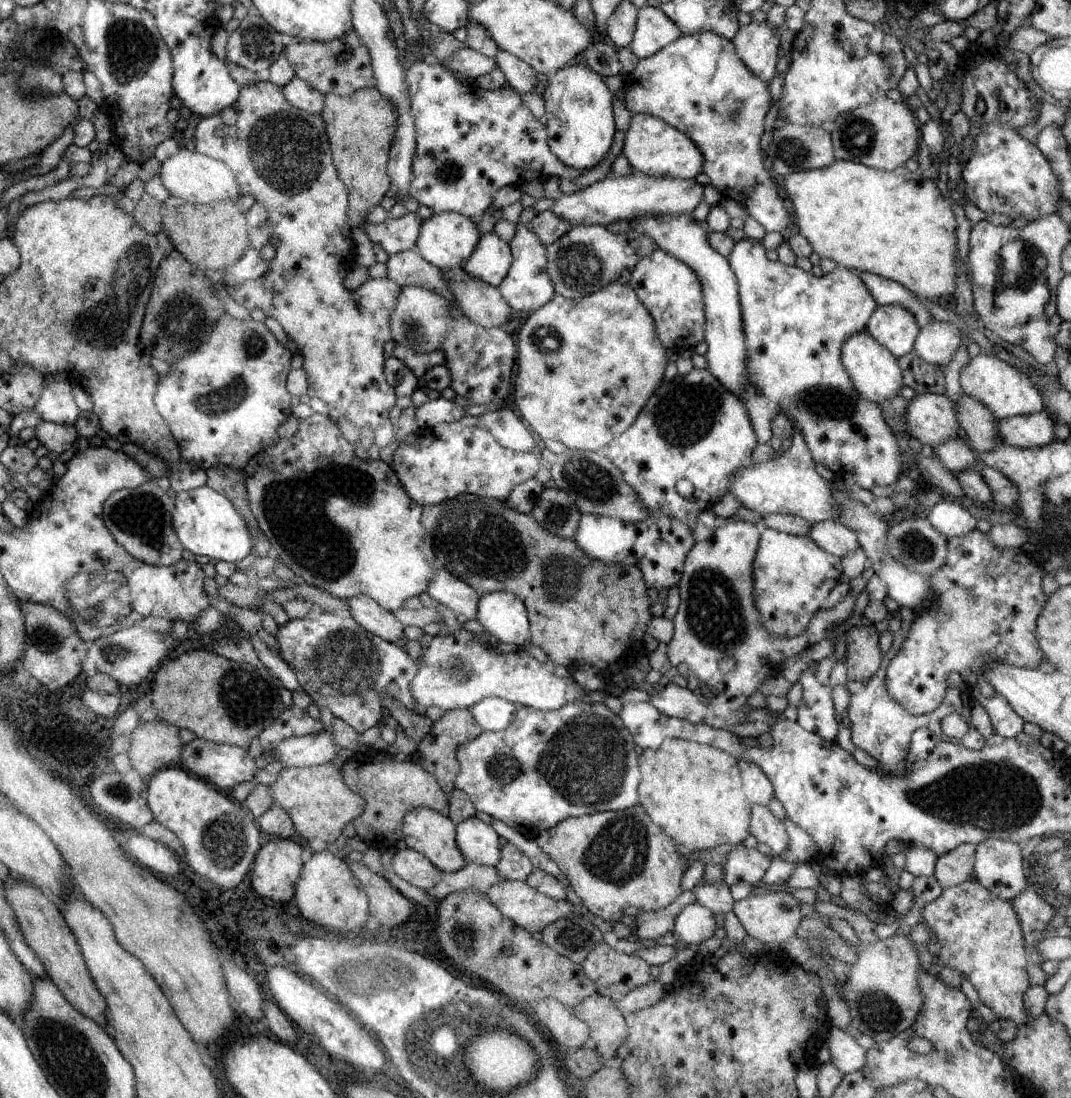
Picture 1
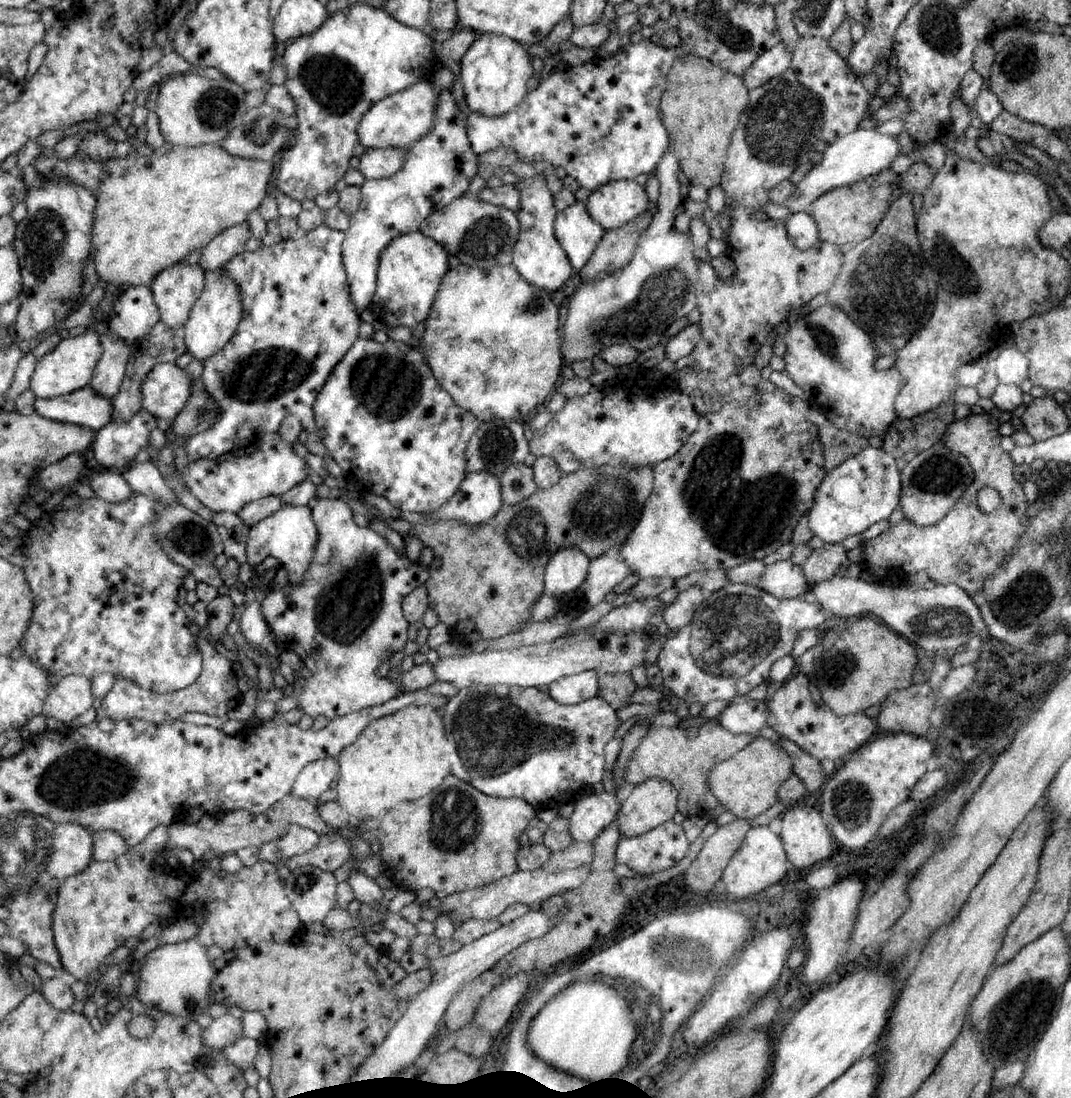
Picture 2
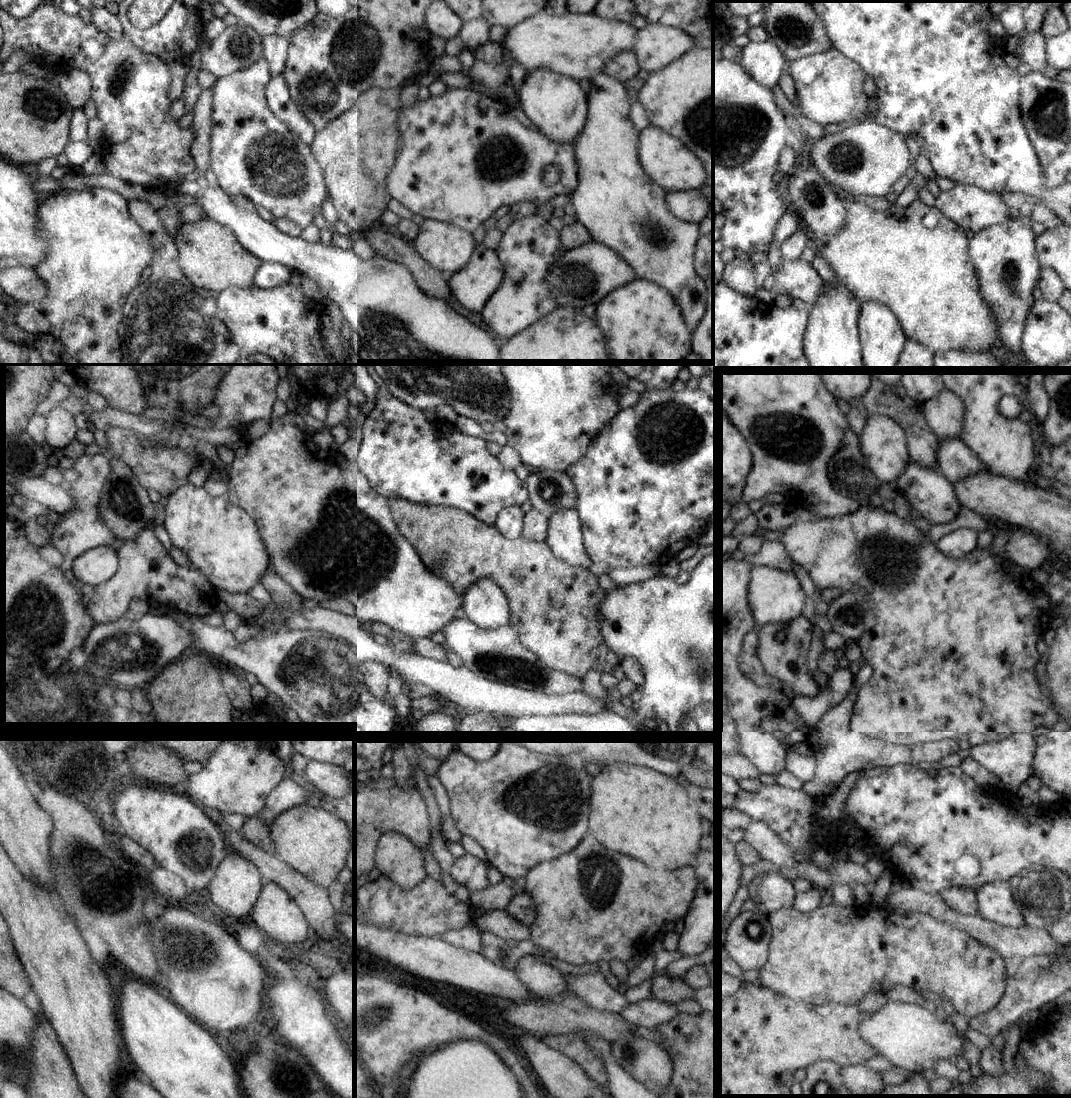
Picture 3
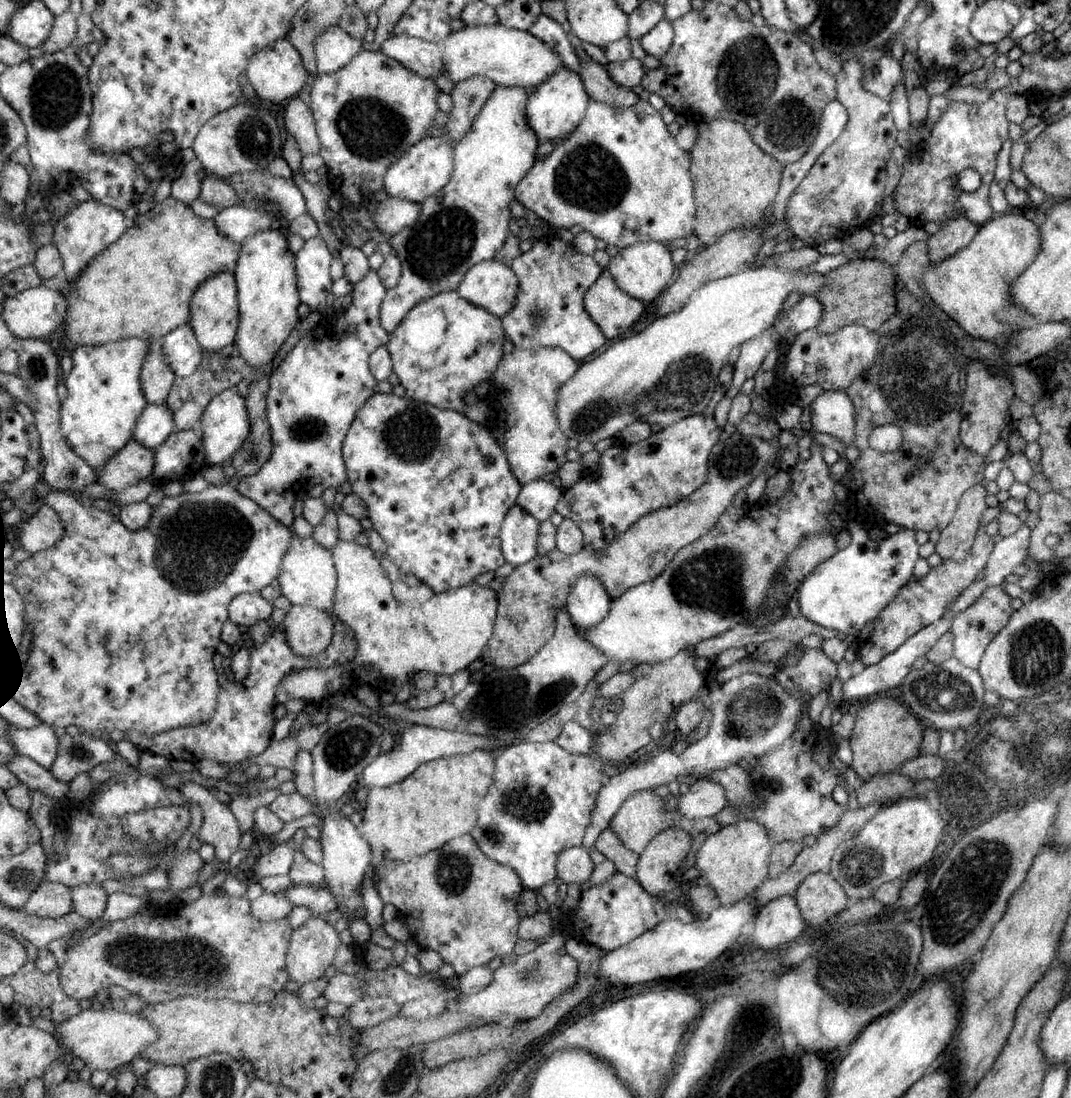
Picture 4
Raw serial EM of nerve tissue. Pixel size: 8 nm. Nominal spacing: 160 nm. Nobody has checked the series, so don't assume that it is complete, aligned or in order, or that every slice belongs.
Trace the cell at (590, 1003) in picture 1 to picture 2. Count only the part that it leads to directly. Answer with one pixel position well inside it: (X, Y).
(460, 1010)

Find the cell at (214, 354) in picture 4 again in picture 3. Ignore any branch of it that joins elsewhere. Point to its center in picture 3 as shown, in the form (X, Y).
(893, 401)

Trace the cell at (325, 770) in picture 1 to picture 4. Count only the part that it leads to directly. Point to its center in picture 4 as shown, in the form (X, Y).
(734, 859)

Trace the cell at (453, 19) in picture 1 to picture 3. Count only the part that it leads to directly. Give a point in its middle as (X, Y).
(442, 20)

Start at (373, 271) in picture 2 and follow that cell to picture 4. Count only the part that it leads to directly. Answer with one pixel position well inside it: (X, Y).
(465, 223)

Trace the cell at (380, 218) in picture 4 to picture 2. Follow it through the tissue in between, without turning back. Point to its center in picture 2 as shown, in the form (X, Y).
(373, 164)

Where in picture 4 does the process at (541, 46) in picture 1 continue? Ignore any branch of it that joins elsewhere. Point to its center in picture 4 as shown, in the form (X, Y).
(512, 57)

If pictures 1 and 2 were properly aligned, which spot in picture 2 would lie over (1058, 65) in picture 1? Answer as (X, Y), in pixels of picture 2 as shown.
(14, 45)

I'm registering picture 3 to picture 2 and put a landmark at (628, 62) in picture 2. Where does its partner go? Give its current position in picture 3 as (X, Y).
(426, 105)

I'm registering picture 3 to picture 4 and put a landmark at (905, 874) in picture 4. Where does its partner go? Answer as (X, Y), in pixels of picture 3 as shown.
(150, 849)

